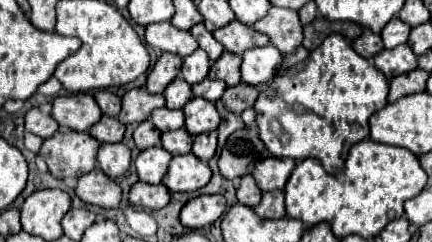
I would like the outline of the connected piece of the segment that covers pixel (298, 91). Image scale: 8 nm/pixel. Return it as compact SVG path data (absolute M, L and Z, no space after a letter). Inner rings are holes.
M331 33L309 57L261 87L255 101L259 137L273 157L317 159L329 175L345 169L355 143L369 137L369 117L387 105L389 83L371 61L359 57L337 33Z

